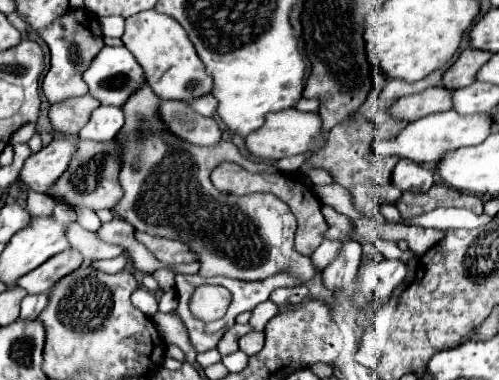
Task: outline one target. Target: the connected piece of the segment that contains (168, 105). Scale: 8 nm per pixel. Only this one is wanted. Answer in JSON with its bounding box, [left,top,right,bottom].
[160,101,220,145]

